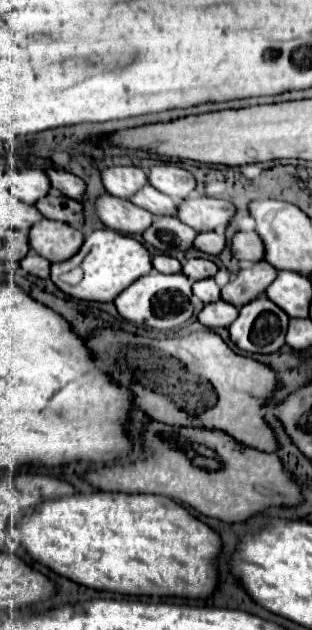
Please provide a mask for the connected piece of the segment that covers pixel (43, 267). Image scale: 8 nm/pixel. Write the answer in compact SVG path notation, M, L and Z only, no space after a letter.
M30 251L22 261L20 261L20 267L34 275L34 277L40 277L40 279L48 279L50 277L50 261L40 257L36 251Z

